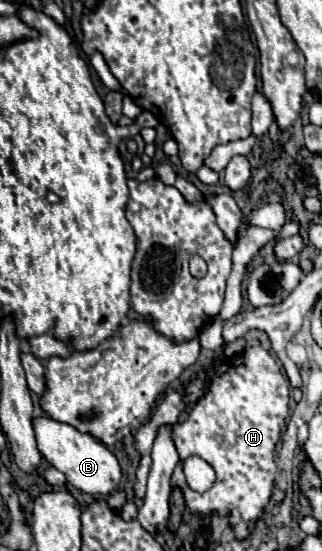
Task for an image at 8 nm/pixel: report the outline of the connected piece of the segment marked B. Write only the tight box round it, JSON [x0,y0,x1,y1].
[33,417,121,497]

